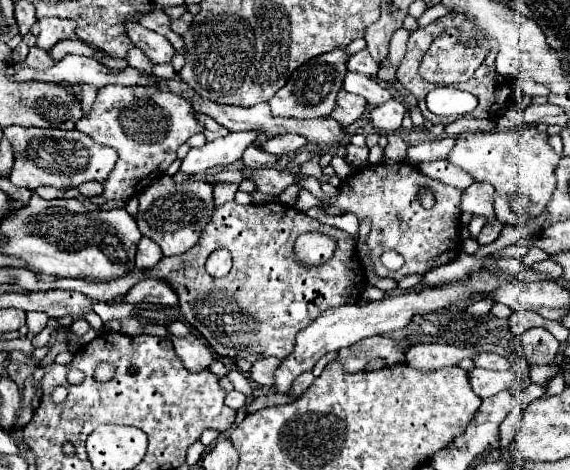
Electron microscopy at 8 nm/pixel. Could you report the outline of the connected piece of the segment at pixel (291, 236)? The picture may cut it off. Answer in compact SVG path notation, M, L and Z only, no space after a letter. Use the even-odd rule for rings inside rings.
M228 202L214 210L200 238L200 246L194 246L192 250L188 250L188 254L162 258L154 268L146 270L146 278L164 280L178 294L178 306L182 316L208 340L208 344L216 350L216 354L224 358L246 358L250 362L262 356L276 356L284 360L294 350L296 334L306 326L310 326L310 322L318 314L322 314L332 306L360 302L362 292L366 288L366 270L356 256L358 256L356 240L348 232L324 226L318 220L306 216L304 212L298 212L294 206L282 202L248 204L248 206ZM304 232L322 232L334 238L336 250L328 262L320 266L302 266L300 262L294 260L294 240ZM218 248L230 250L234 260L232 270L224 278L214 278L204 268L206 258Z

